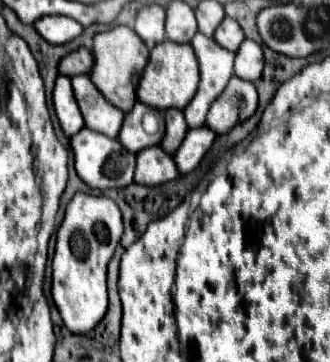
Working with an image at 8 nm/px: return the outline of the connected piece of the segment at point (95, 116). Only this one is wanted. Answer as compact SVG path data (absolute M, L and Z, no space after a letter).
M90 75L72 77L72 87L76 91L76 101L84 115L86 127L96 129L108 137L118 137L124 123L124 113L106 101L106 97L92 83Z

